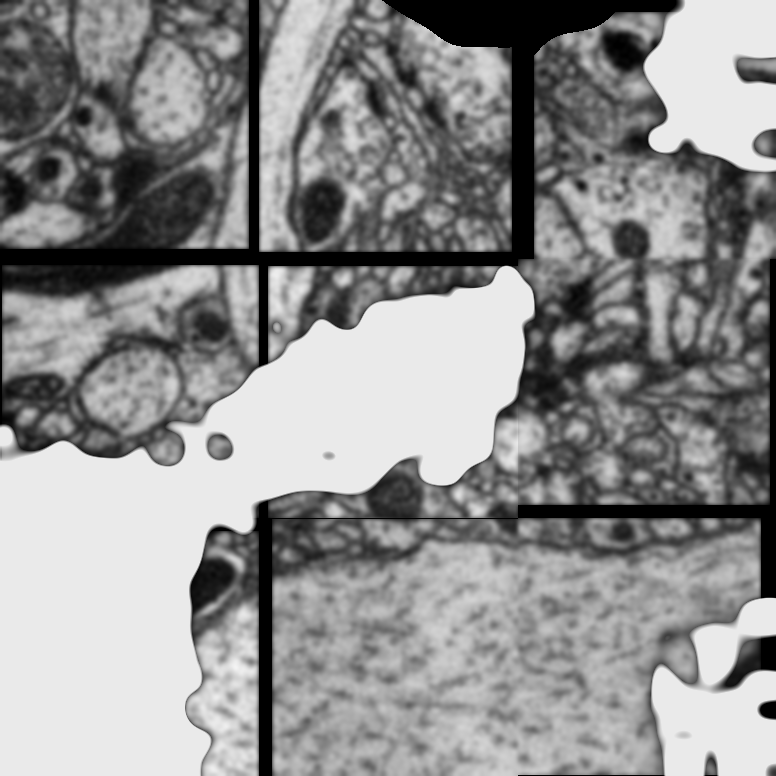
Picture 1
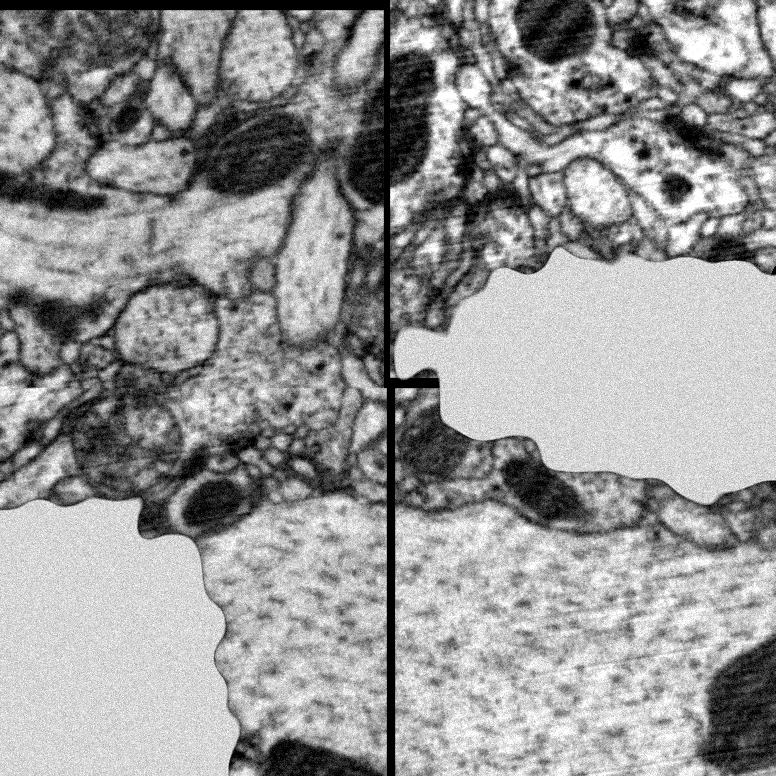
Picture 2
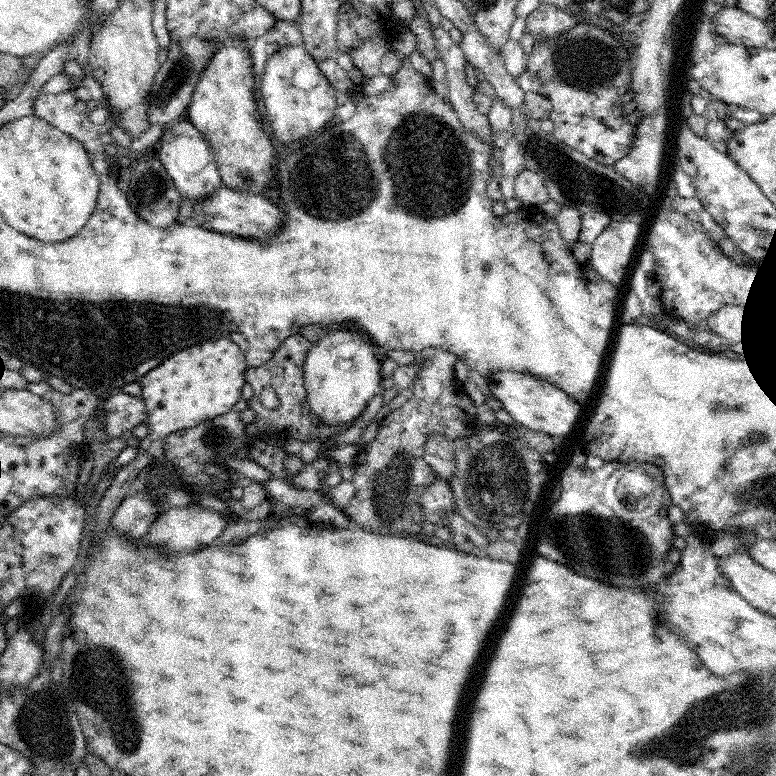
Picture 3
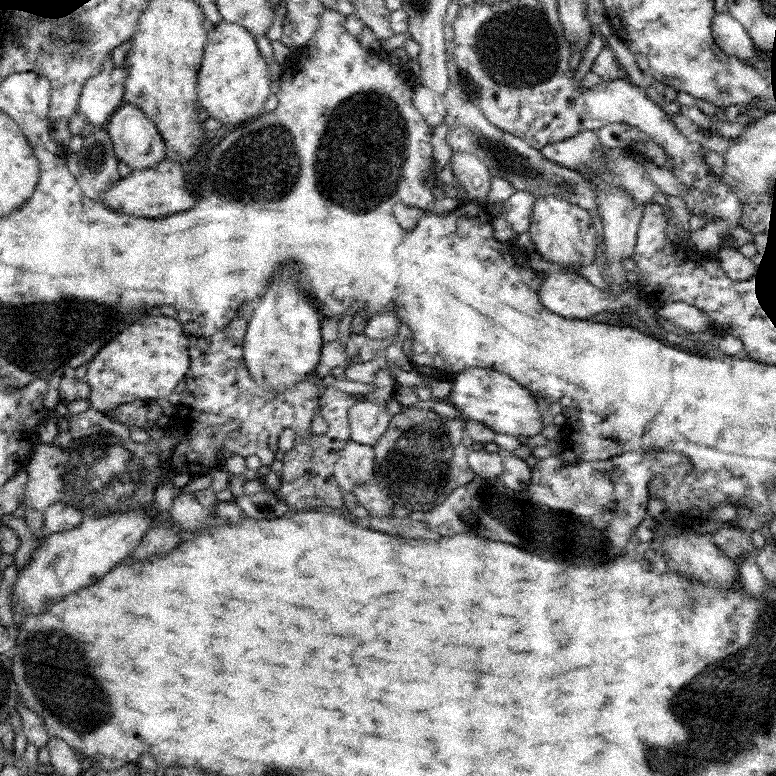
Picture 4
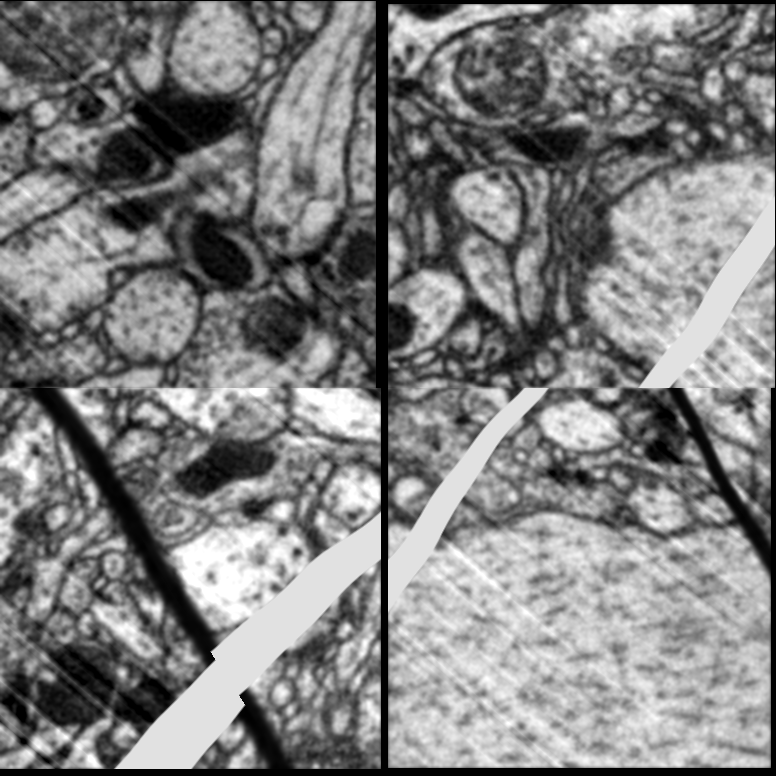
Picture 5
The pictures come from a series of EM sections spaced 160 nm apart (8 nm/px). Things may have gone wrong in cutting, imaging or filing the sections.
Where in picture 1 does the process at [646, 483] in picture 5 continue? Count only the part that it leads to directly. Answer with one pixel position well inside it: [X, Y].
[609, 527]

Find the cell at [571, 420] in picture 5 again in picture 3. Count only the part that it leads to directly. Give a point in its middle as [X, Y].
[538, 405]

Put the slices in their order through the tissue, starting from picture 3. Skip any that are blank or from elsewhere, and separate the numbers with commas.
3, 4, 2, 1, 5

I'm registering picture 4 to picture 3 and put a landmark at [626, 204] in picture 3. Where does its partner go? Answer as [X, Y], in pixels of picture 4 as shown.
[556, 187]

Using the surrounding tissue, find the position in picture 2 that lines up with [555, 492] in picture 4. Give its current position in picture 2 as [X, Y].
[581, 477]

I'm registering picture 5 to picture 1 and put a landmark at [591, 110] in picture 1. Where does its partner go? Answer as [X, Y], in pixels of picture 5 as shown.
[207, 475]

